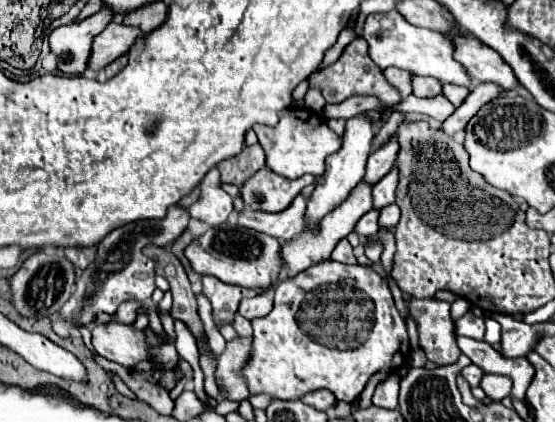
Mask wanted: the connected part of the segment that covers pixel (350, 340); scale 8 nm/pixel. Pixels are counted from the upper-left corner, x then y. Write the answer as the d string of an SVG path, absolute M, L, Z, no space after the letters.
M325 259L321 263L315 263L311 265L309 269L297 273L295 277L287 277L279 283L279 287L275 287L275 305L273 305L273 311L267 315L267 317L261 317L261 319L253 319L253 343L251 343L251 357L247 359L247 363L243 365L241 369L241 375L249 387L249 393L251 395L257 395L257 393L265 393L265 395L271 395L273 399L301 399L303 395L311 393L311 391L317 391L317 389L329 389L339 401L357 401L363 387L367 385L369 377L379 373L379 371L399 371L407 361L409 361L409 335L407 335L407 327L405 327L405 321L401 319L397 307L395 307L395 301L393 301L393 295L391 295L391 289L389 289L389 283L379 275L375 273L373 269L369 267L363 267L363 265L345 265L345 263L339 263L339 261L331 261L331 259Z

